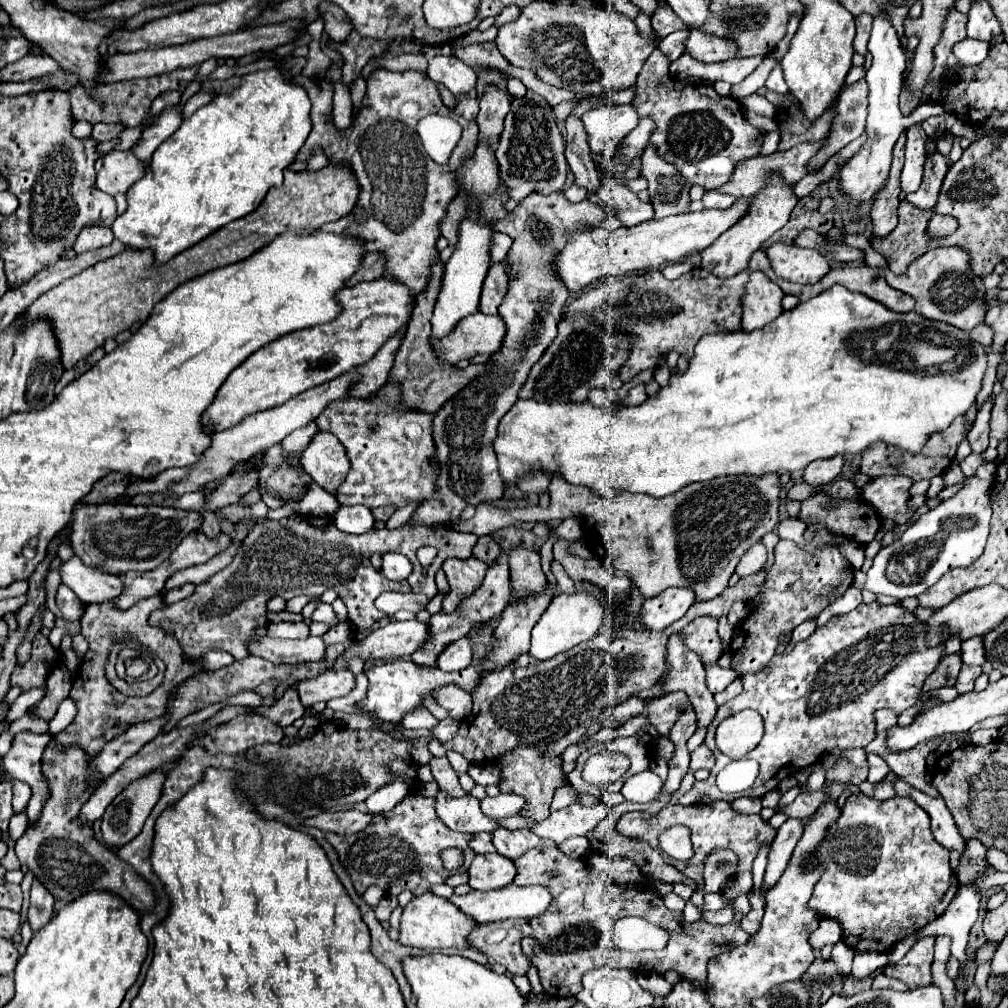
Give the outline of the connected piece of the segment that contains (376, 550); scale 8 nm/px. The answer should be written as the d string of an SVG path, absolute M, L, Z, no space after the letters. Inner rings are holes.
M299 516L295 520L281 518L277 522L267 520L251 528L235 560L227 568L223 568L221 572L213 574L209 580L199 584L193 596L153 612L149 616L149 624L167 628L181 642L187 656L203 656L209 650L225 650L233 654L235 660L243 660L247 658L247 640L251 640L251 636L265 636L265 626L267 626L265 604L269 598L281 596L289 600L299 594L319 596L325 588L333 588L345 602L349 610L349 618L355 624L355 628L367 630L375 622L385 618L385 614L379 612L373 602L381 592L389 588L385 588L385 576L379 570L375 570L369 560L373 554L385 554L385 552L395 552L395 548L391 548L391 530L387 528L369 532L367 536L351 536L339 532L333 518L327 516L313 516L313 518Z

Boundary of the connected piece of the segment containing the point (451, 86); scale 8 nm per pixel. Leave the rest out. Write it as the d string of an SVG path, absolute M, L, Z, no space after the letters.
M443 54L429 60L427 76L431 76L433 82L443 84L455 96L469 94L471 90L475 90L477 82L477 74L467 64L463 64L455 56L443 56Z

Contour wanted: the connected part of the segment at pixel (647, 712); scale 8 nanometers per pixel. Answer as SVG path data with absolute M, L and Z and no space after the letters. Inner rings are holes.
M671 692L663 698L649 700L641 712L657 730L661 736L667 736L671 730L671 724L675 724L675 716L679 716L681 704L689 702L689 698L683 692Z

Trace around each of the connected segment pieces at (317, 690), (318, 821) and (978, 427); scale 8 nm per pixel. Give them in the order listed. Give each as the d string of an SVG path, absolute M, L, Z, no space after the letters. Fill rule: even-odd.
M329 670L317 678L303 680L297 686L297 694L303 706L313 706L315 702L327 702L331 698L345 696L353 690L355 680L347 670Z
M345 810L345 812L321 812L313 818L303 820L303 826L319 828L323 832L335 832L335 834L357 834L367 824L371 824L373 814L365 814L359 810Z
M989 396L985 400L985 404L979 408L975 424L973 424L971 432L967 434L967 440L969 440L975 454L983 454L987 450L987 446L989 446L989 424L987 422L989 422L991 408L993 408L993 396Z

